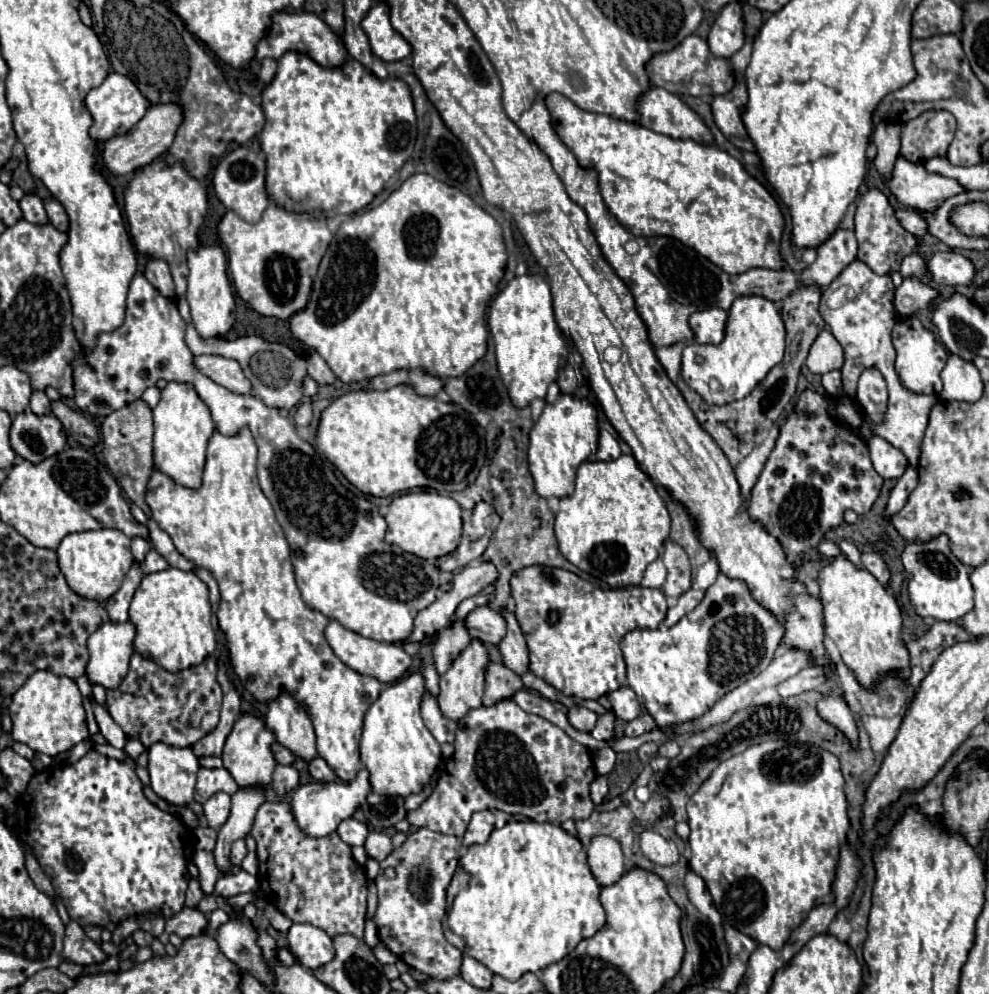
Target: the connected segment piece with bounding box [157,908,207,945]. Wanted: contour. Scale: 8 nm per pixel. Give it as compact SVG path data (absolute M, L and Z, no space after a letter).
M183 908L181 912L173 914L166 921L165 931L157 938L166 945L169 942L169 935L172 933L181 938L207 934L207 916L203 912L199 912L197 908Z

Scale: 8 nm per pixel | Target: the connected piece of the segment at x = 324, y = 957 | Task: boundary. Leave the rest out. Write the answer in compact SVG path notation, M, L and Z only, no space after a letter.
M293 924L287 932L287 940L297 962L309 970L317 970L335 956L329 934L313 924Z

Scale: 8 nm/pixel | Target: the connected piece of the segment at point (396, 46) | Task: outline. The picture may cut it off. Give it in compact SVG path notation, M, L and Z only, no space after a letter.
M375 4L369 14L363 18L361 28L365 30L371 50L385 62L397 62L411 56L411 44L391 26L389 4Z

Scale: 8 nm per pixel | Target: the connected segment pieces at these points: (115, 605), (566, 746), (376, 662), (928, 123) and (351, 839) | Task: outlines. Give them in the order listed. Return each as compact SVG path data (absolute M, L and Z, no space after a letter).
M133 560L121 588L115 592L115 596L111 596L107 600L107 612L109 612L109 618L111 620L119 620L119 622L127 622L129 620L129 604L131 604L131 598L137 590L137 586L141 584L141 578L145 576L143 572L143 562L139 560Z
M503 700L491 708L481 706L469 710L467 716L457 722L453 746L455 754L447 760L445 772L439 776L435 790L417 810L409 812L409 822L417 828L425 826L435 832L463 838L471 816L483 810L495 808L507 814L523 814L535 822L551 824L561 824L569 818L585 820L595 810L595 804L589 798L589 786L597 778L597 772L589 748L569 738L549 720L521 710L513 700Z
M331 620L325 628L325 638L329 642L329 646L333 648L333 652L337 654L337 658L341 662L345 662L349 668L353 668L359 674L367 674L377 678L381 684L393 684L395 680L399 680L411 666L411 658L409 654L395 644L387 644L387 642L377 642L371 638L365 638L357 632L351 632L347 628L343 628L339 622Z
M927 110L903 126L901 156L911 162L925 162L933 156L945 156L951 140L953 140L953 116L945 110Z
M351 818L351 820L343 820L343 824L339 824L337 834L349 846L363 846L367 836L369 836L369 830L367 830L365 822L359 822L359 820Z

